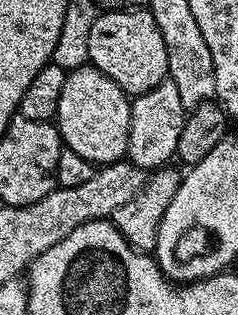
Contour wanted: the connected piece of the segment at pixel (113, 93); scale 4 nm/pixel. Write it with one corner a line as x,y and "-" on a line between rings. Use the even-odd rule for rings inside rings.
87,64
67,71
54,125
67,149
78,152
78,156
90,160
97,167
109,166
111,162
121,161
128,153
131,111
129,95
122,87
95,66

